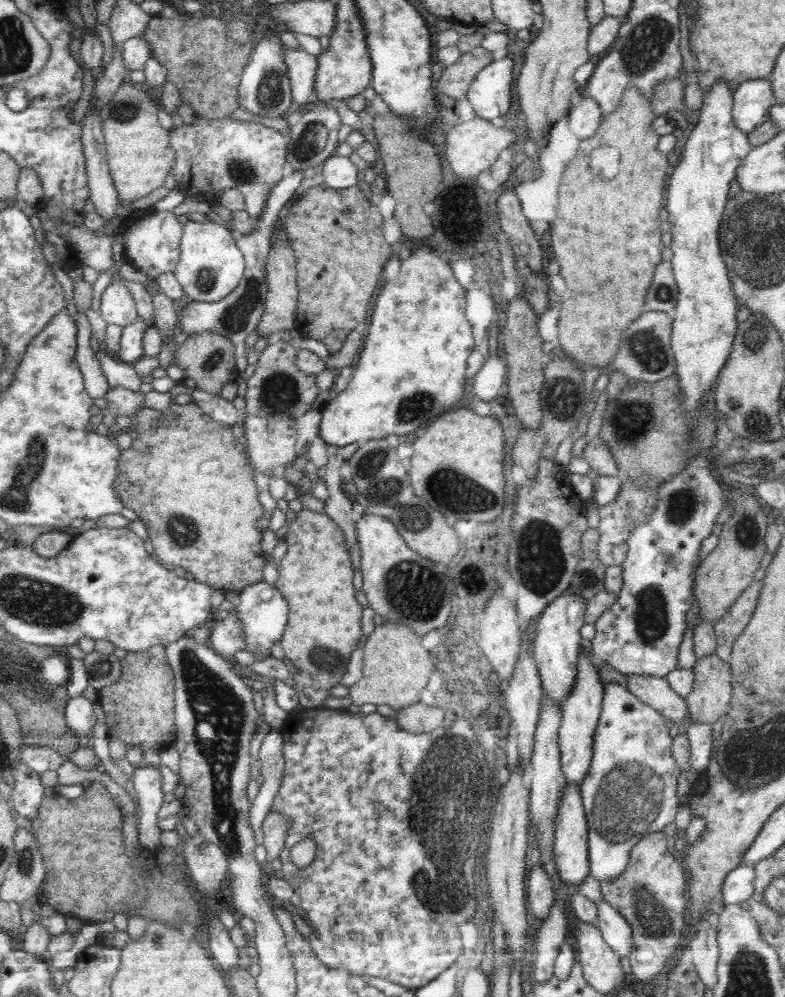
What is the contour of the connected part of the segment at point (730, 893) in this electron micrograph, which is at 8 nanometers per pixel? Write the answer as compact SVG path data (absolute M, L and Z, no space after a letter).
M740 865L724 880L722 892L723 906L746 902L753 893L755 871L752 866Z

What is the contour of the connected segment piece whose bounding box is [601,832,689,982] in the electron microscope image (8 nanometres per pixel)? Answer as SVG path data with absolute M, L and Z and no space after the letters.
M663 832L650 833L632 848L626 871L618 879L603 881L601 886L603 900L618 910L633 931L634 950L629 957L633 978L652 980L681 952L682 934L688 928L684 919L689 902L688 877L683 861L668 850Z

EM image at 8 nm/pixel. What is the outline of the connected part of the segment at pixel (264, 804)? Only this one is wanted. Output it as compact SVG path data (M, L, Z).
M272 730L264 737L259 749L262 762L260 790L250 808L250 825L255 835L256 845L264 844L264 831L261 828L265 817L271 810L274 798L284 776L283 738L279 730Z

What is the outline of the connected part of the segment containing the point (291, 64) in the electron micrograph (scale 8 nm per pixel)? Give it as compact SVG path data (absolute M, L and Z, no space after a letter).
M284 45L284 61L288 65L288 78L291 84L291 96L295 106L317 103L314 80L318 70L317 57L302 48L290 48Z

